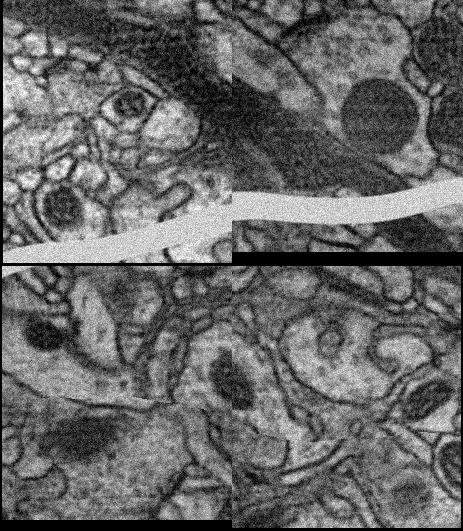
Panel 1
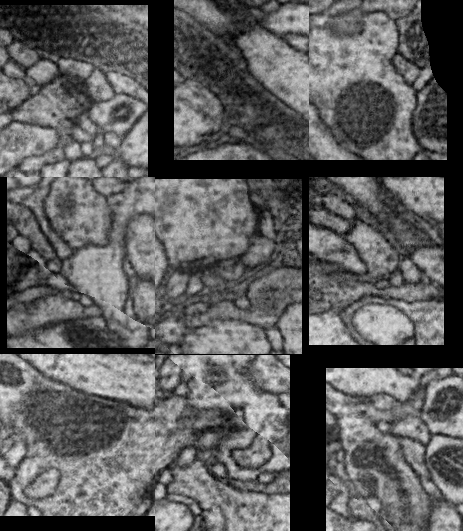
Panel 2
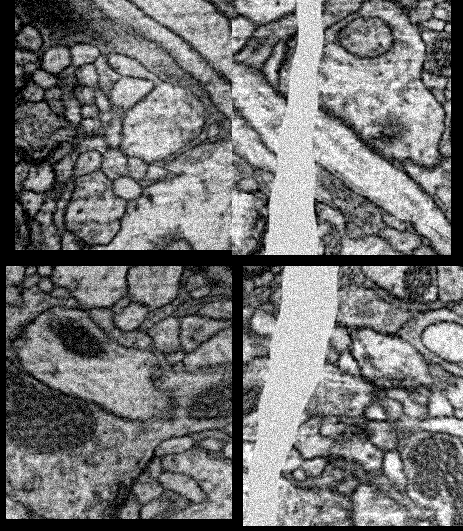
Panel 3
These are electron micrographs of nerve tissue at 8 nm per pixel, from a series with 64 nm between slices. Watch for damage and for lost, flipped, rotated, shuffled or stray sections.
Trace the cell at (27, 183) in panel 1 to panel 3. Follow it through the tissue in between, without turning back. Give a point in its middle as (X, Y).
(42, 179)

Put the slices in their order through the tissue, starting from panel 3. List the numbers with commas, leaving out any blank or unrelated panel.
3, 2, 1

